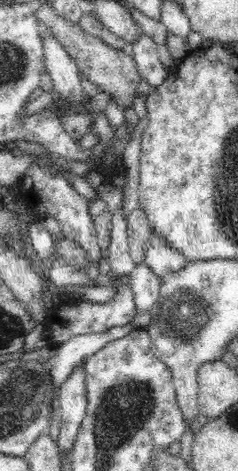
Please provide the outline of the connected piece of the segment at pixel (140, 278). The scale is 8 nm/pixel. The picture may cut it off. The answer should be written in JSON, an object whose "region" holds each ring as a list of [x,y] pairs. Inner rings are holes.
{"region":[[[141,262],[130,273],[131,289],[135,300],[135,311],[149,311],[159,297],[159,288],[163,284],[161,278],[153,270]]]}

